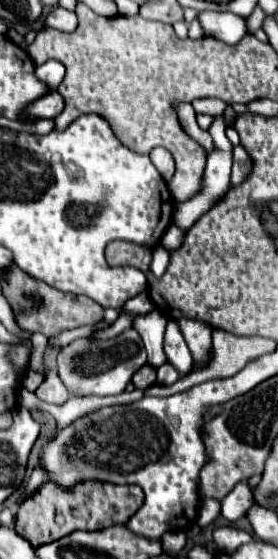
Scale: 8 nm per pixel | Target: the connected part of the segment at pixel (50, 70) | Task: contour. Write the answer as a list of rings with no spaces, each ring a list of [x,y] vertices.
[[[49,60],[35,69],[36,77],[41,78],[43,82],[47,82],[51,86],[59,86],[65,76],[65,72],[64,65],[56,60]]]

